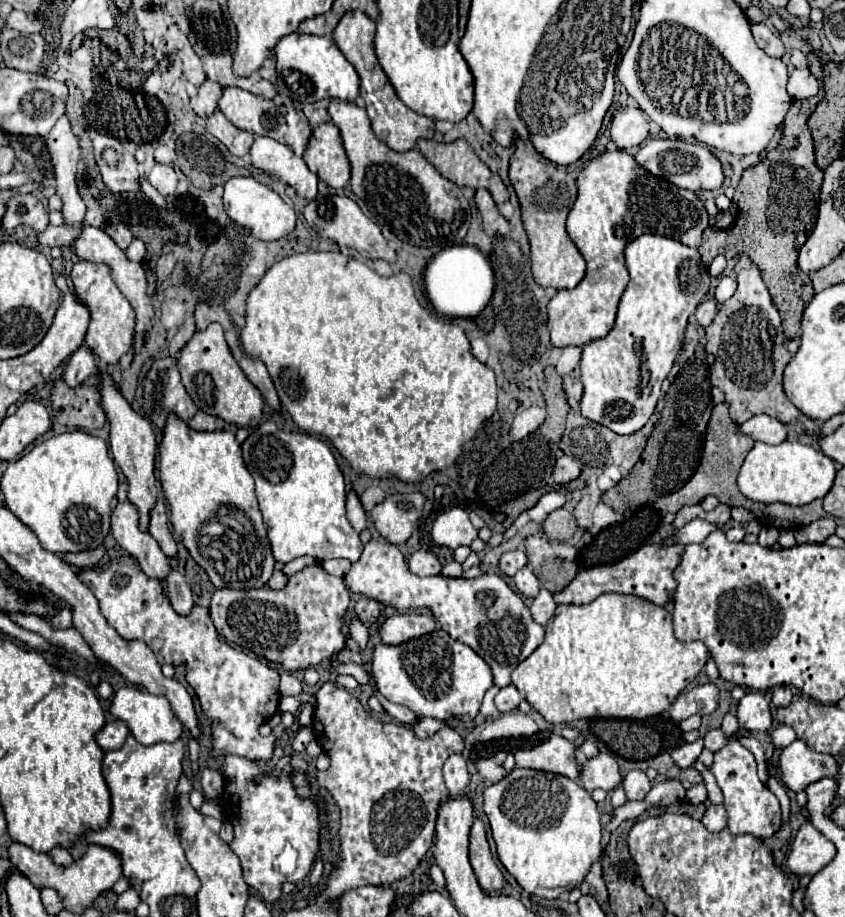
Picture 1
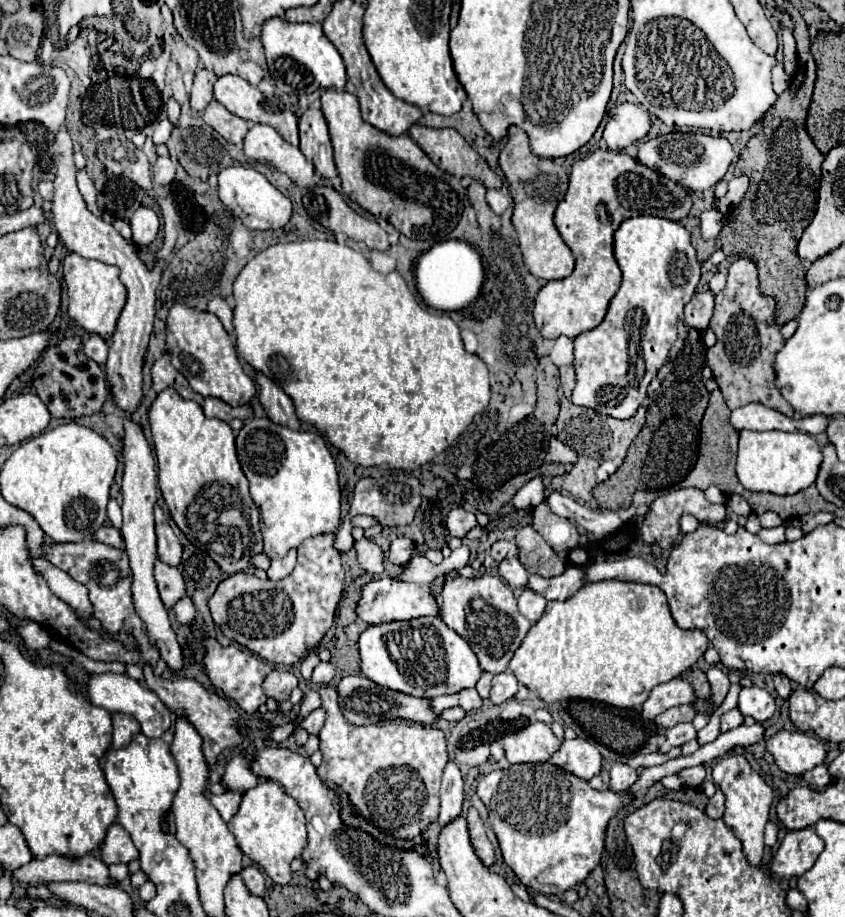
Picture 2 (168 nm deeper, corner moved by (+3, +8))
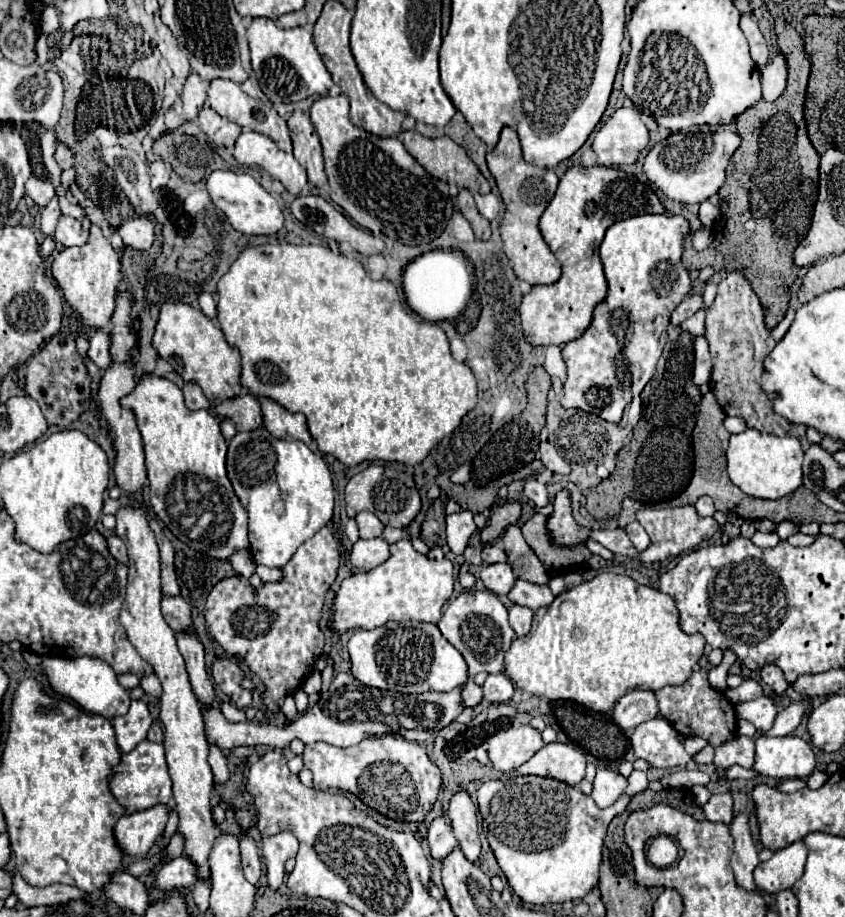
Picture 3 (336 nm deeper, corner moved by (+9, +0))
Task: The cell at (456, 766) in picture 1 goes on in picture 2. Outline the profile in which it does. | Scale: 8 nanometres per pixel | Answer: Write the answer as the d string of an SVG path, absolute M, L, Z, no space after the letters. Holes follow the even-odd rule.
M450 760L444 768L440 786L440 816L438 816L440 826L448 824L450 820L462 814L462 800L464 800L464 780L460 768Z

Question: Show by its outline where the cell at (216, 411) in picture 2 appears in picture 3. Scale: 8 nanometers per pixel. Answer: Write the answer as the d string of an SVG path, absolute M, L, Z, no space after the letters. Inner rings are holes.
M240 394L238 398L230 398L214 406L212 410L218 418L232 418L238 432L256 430L262 426L262 408L260 402L252 394Z

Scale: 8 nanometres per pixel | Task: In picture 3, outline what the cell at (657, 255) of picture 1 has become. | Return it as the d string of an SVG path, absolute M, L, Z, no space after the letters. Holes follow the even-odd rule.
M642 214L632 216L620 222L614 222L600 244L600 258L604 264L604 274L608 282L608 292L604 300L594 308L594 318L586 332L568 344L562 346L562 358L568 366L568 378L564 382L564 408L578 408L590 414L600 416L608 422L620 422L624 406L634 398L634 392L642 392L648 380L654 376L656 360L642 344L642 338L634 338L634 320L636 318L664 318L664 344L668 340L666 328L670 324L670 312L688 296L690 276L682 266L684 238L690 234L690 224L684 216L676 214Z

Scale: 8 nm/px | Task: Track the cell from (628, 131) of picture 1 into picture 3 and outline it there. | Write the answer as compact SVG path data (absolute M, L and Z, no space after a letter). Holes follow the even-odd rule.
M618 108L598 130L592 150L598 166L634 164L648 146L648 128L636 108Z

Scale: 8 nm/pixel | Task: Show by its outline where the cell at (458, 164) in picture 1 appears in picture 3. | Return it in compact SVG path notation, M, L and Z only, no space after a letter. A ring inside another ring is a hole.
M400 132L398 140L404 144L404 148L416 158L416 162L434 178L446 180L456 184L458 188L466 188L470 192L478 192L478 194L488 194L490 192L490 184L488 180L480 174L480 170L474 166L474 162L468 158L468 154L462 150L462 146L458 146L452 138L426 138L418 132Z

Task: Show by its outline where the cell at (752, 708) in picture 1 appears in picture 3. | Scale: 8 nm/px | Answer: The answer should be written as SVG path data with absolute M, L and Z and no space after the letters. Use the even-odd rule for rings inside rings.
M760 696L756 700L736 704L736 714L738 714L738 718L750 720L758 732L766 732L772 728L774 718L778 716L778 710L776 710L772 698Z

